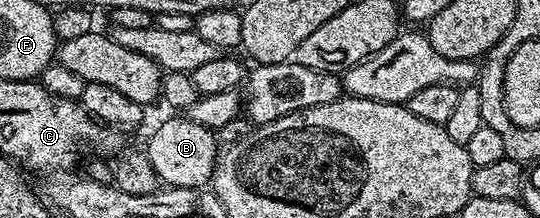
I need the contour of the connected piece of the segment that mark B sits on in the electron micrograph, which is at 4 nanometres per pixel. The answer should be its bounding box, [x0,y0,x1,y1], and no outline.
[144,116,220,188]

